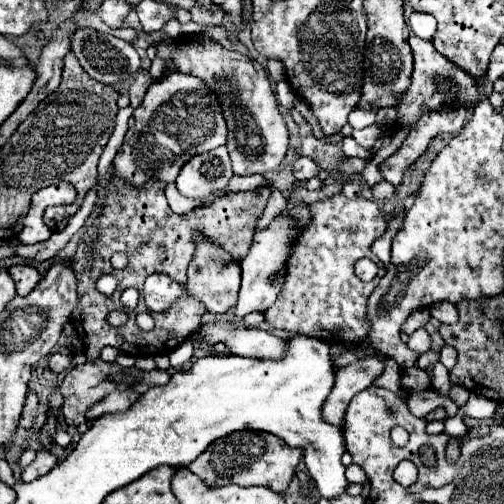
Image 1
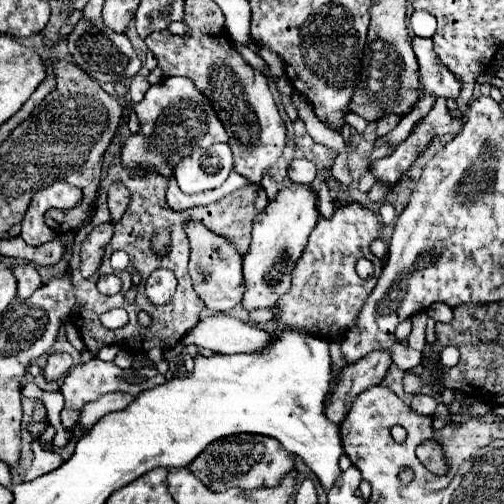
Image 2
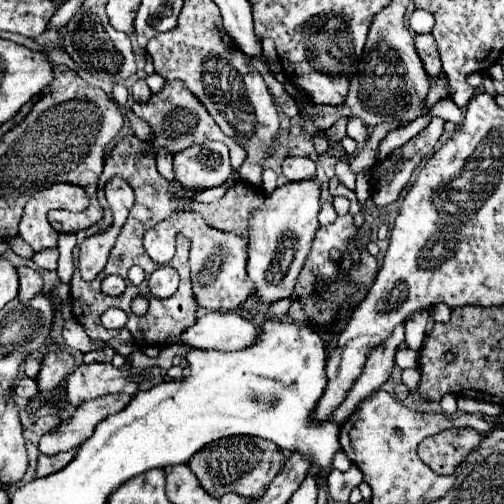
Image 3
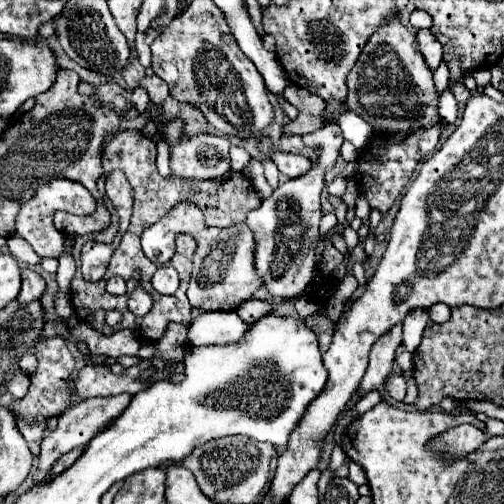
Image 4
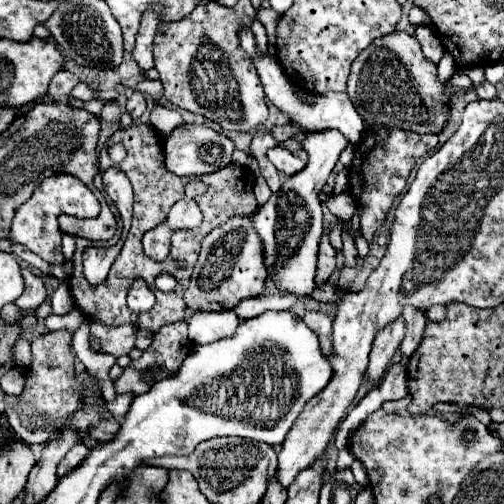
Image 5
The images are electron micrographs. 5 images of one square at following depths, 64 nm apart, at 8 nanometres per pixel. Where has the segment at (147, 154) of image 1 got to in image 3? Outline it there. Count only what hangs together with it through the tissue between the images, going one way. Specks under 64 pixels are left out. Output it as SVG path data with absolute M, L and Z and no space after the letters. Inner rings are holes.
M166 82L166 88L160 94L154 94L146 104L132 104L132 112L144 118L154 130L154 138L150 140L154 152L158 152L158 148L164 146L168 148L168 152L174 154L192 144L202 144L204 140L222 140L230 146L230 138L214 124L214 120L210 118L206 108L200 104L200 100L192 96L182 86L182 82L174 82L174 84Z

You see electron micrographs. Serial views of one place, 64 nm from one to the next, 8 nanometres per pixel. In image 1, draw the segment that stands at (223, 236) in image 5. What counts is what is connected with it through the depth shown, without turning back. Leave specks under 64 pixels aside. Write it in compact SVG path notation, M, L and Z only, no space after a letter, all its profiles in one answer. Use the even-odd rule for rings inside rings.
M196 234L194 242L196 242L196 252L194 252L190 268L188 268L188 294L198 298L200 302L204 302L210 312L224 314L230 308L234 308L236 300L238 300L240 262L236 258L228 256L228 252L224 252L218 244L204 238L202 234Z

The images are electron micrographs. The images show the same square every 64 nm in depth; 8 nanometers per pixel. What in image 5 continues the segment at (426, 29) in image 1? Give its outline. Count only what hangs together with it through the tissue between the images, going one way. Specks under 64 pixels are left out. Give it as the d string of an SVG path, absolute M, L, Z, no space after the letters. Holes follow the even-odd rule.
M412 6L410 8L410 22L414 24L414 26L430 26L430 16L424 12L424 10L420 10L420 8L416 8L416 6Z

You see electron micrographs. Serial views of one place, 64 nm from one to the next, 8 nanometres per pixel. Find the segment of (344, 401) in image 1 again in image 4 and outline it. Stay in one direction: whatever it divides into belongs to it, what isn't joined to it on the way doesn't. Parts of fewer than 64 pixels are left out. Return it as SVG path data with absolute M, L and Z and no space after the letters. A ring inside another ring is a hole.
M396 324L380 340L376 340L376 344L372 346L372 352L370 352L368 370L360 384L362 394L382 388L388 374L392 372L392 362L396 358L396 348L400 344L402 344L402 324Z

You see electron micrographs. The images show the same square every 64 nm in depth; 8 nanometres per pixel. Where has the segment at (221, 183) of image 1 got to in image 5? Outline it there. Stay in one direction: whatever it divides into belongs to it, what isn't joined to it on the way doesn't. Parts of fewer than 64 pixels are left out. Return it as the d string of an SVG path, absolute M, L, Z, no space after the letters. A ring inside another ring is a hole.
M182 124L174 128L174 132L164 142L166 168L178 176L202 176L202 174L216 172L228 166L234 150L236 150L234 142L226 134L204 124Z

